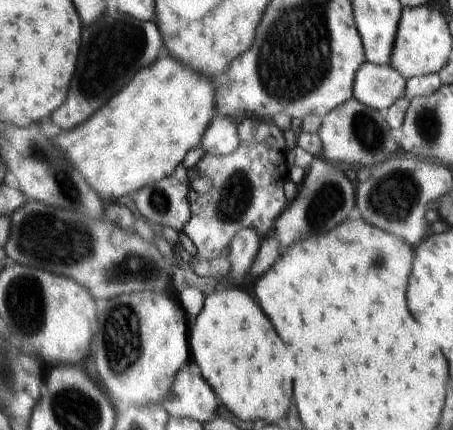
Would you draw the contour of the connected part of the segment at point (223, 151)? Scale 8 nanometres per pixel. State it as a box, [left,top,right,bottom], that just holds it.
[201,113,240,155]

